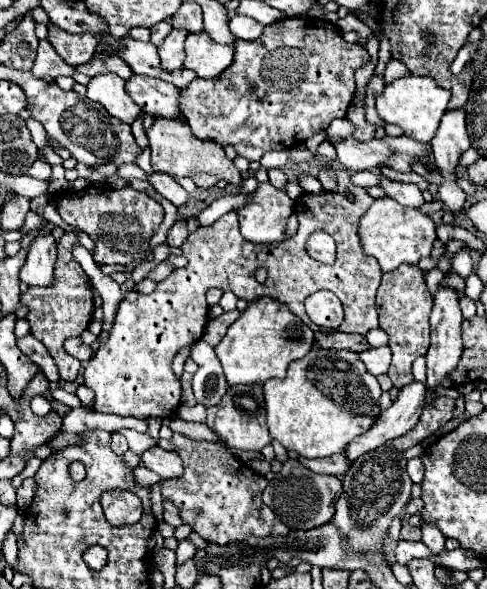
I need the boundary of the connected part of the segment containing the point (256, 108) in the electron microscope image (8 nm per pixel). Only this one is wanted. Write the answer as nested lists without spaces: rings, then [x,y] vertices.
[[[300,16],[300,18],[284,18],[284,20],[278,20],[278,22],[272,22],[268,26],[264,26],[264,32],[260,38],[256,40],[236,40],[234,46],[234,62],[230,64],[228,70],[224,70],[220,76],[212,78],[212,80],[204,80],[204,78],[196,78],[188,88],[182,90],[182,100],[180,100],[180,110],[182,114],[186,116],[186,122],[190,124],[192,132],[200,138],[200,140],[212,140],[220,146],[234,146],[238,156],[244,156],[246,160],[260,160],[266,152],[270,150],[284,150],[284,148],[292,148],[292,146],[298,146],[298,144],[304,144],[310,136],[318,134],[318,132],[324,132],[330,122],[334,118],[344,118],[346,112],[348,112],[348,106],[354,98],[354,92],[356,92],[356,84],[354,84],[354,72],[358,68],[362,68],[364,64],[370,62],[370,54],[366,52],[364,46],[360,44],[348,44],[338,26],[328,22],[328,20],[320,20],[320,18],[310,18],[310,16]]]

